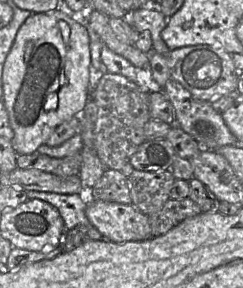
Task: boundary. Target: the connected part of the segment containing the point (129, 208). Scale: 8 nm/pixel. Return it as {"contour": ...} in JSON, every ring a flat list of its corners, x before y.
{"contour":[[93,200,87,205,85,214,104,241,124,243,152,237,148,216,132,204]]}

